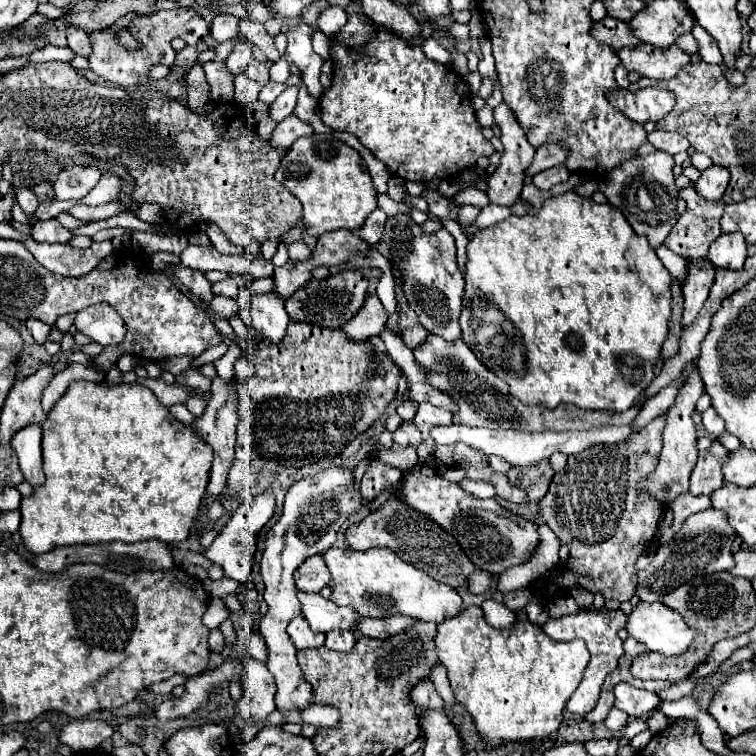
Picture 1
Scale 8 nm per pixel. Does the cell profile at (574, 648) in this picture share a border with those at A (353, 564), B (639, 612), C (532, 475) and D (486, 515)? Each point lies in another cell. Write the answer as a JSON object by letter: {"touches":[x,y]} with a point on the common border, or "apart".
{"A":{"touches":[449,617]},"B":"apart","C":"apart","D":"apart"}

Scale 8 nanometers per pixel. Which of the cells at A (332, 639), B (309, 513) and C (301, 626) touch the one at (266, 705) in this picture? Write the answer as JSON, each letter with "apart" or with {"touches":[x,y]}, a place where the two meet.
{"A":"apart","B":{"touches":[274,682]},"C":"apart"}

